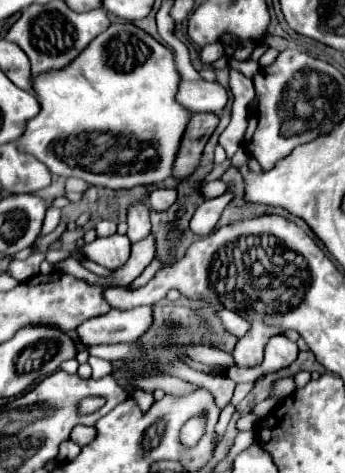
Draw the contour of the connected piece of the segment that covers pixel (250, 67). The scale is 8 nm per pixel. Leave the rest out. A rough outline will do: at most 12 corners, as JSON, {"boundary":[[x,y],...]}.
{"boundary":[[227,56],[231,68],[252,79],[260,67],[255,60]]}

